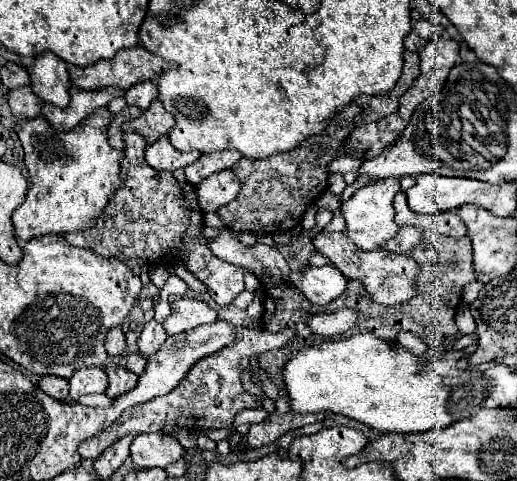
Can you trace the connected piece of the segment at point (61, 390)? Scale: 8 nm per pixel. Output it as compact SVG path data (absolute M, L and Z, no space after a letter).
M43 376L39 382L39 388L49 394L55 400L65 400L69 396L67 380L65 378L55 378L55 376Z

